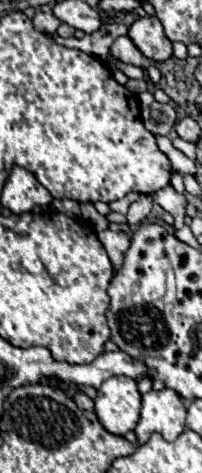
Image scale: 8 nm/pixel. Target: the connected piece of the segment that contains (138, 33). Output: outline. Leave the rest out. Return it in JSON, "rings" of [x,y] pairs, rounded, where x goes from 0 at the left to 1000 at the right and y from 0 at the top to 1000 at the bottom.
{"rings":[[[693,36],[644,53],[634,74],[743,129],[851,125],[851,87],[812,74],[802,49],[772,36]]]}

